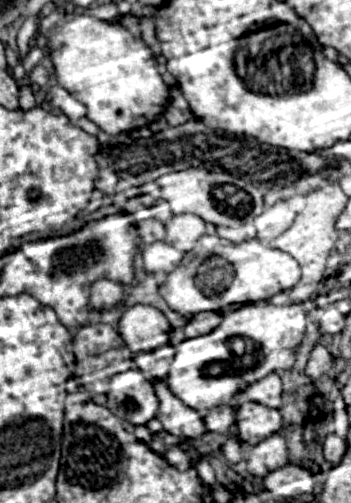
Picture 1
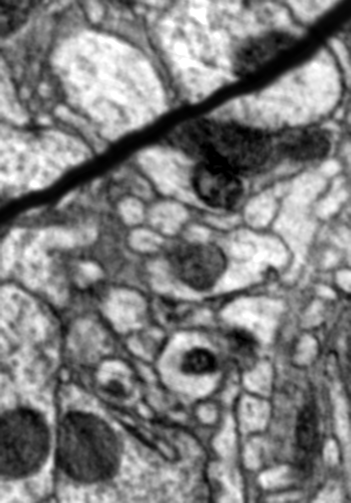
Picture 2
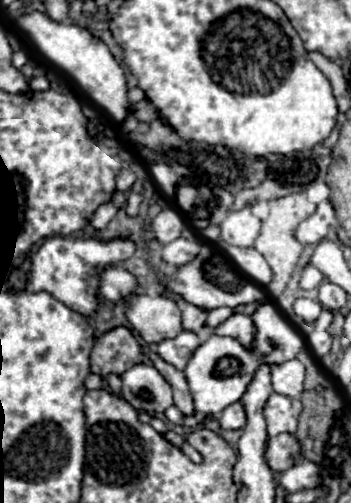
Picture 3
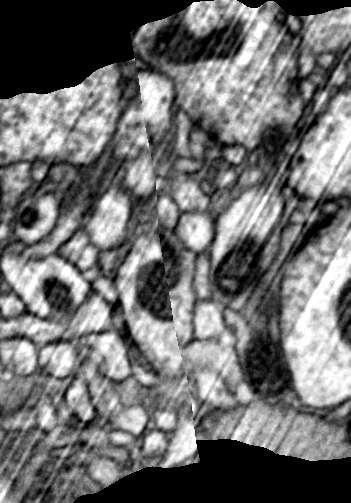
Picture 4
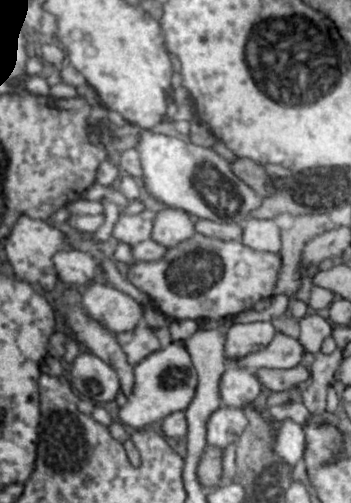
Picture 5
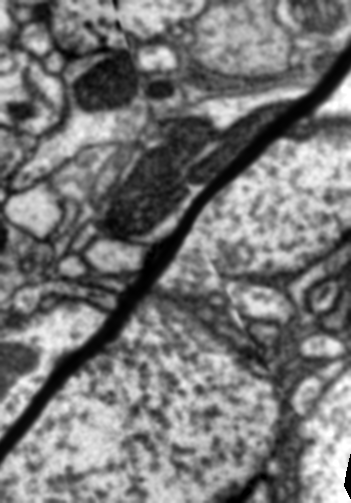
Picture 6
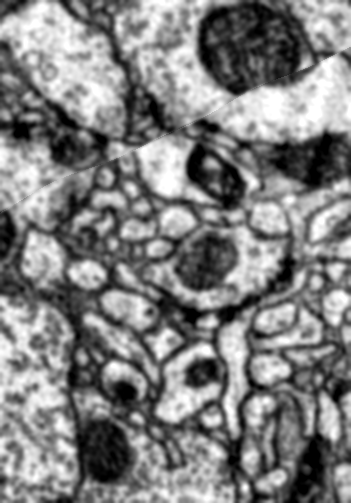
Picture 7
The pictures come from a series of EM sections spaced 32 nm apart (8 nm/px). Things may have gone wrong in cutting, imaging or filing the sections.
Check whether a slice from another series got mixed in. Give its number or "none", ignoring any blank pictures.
6

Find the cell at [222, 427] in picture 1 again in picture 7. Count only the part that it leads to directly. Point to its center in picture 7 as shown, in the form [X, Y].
[212, 418]

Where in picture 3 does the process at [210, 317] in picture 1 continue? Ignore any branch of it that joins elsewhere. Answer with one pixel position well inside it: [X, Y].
[239, 326]

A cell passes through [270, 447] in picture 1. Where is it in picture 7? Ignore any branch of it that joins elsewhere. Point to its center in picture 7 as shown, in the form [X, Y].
[250, 457]

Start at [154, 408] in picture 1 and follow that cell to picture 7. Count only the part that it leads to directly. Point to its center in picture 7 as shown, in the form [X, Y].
[122, 383]

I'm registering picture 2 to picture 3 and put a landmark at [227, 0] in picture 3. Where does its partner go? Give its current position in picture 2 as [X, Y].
[260, 20]

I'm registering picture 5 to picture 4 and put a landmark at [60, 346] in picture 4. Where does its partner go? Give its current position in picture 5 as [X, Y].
[228, 384]

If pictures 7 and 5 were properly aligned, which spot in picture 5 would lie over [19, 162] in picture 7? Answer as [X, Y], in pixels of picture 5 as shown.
[47, 135]

